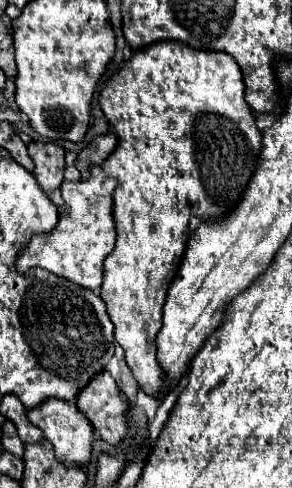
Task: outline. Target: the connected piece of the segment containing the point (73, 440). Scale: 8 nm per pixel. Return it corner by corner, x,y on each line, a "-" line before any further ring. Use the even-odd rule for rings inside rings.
50,398
50,400
44,400
42,404
38,404
36,408
26,410
26,416
42,430
44,438
54,446
54,454
58,456
58,460
62,464
80,466
90,460
90,444
92,444
94,430
90,426
90,422
86,420
86,416
76,408
76,404
70,404
70,402
58,400
58,398

